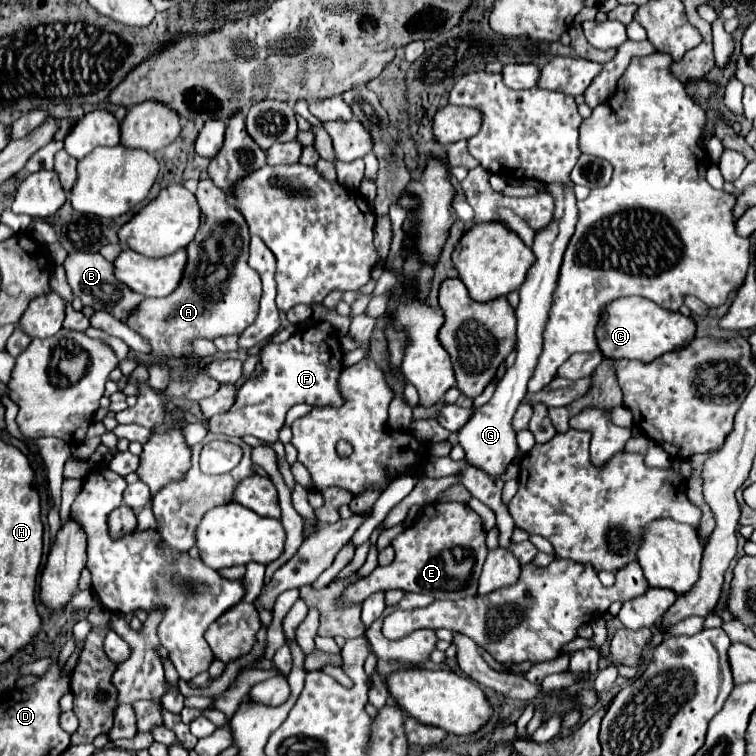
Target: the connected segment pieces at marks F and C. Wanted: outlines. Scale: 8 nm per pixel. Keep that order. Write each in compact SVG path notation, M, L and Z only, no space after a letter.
M318 322L312 328L298 330L290 340L282 344L266 342L262 346L260 358L264 374L252 382L248 380L240 388L240 394L228 412L208 420L208 432L239 438L244 437L244 434L252 434L268 444L274 444L278 440L278 430L284 426L286 412L292 406L300 402L310 406L342 404L342 396L338 392L342 348L334 328L328 322Z
M630 296L630 298L618 298L612 300L604 312L600 326L596 328L596 340L598 348L606 358L612 360L642 360L642 362L652 362L654 358L678 350L694 338L694 322L688 316L682 316L680 312L670 312L660 308L658 304L640 298L640 296Z

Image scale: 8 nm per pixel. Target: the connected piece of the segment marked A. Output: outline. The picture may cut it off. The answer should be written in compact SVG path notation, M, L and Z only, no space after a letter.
M210 178L200 180L196 200L202 212L202 226L186 246L188 264L180 286L166 298L146 298L128 318L128 326L146 336L150 340L152 354L158 356L178 358L192 354L192 338L214 340L224 334L242 334L258 316L258 302L262 296L260 276L248 266L246 256L238 256L234 260L218 290L214 284L208 284L208 270L214 270L210 268L210 254L248 254L250 234L244 216L228 204L226 194Z

